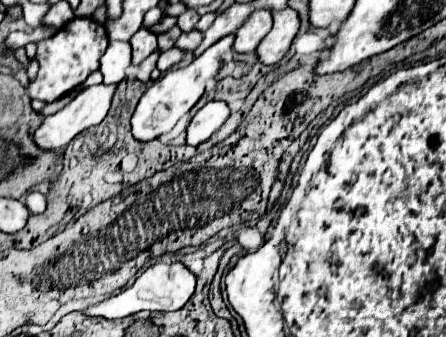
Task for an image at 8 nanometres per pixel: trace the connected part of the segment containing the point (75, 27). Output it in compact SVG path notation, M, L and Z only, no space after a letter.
M81 17L73 19L65 27L61 27L53 37L37 43L37 63L39 63L39 75L37 79L27 87L33 99L53 103L61 99L65 93L77 89L93 71L99 69L99 59L107 49L107 31L105 25L97 23L95 19Z

